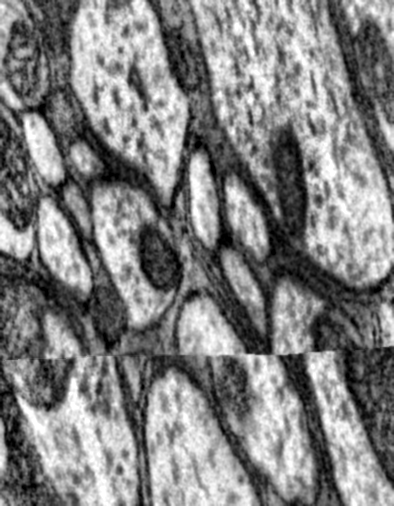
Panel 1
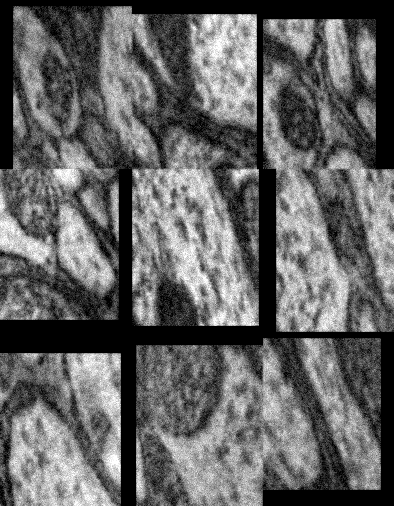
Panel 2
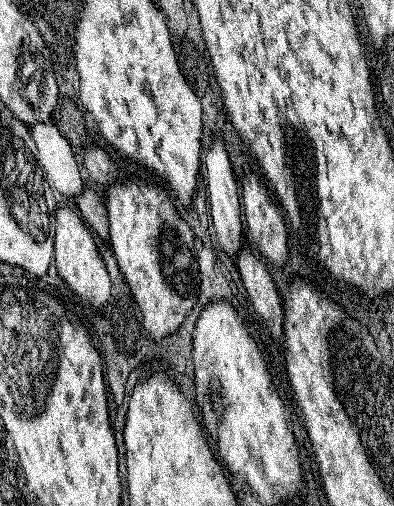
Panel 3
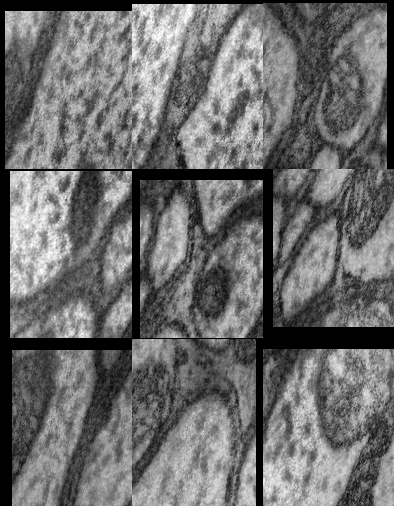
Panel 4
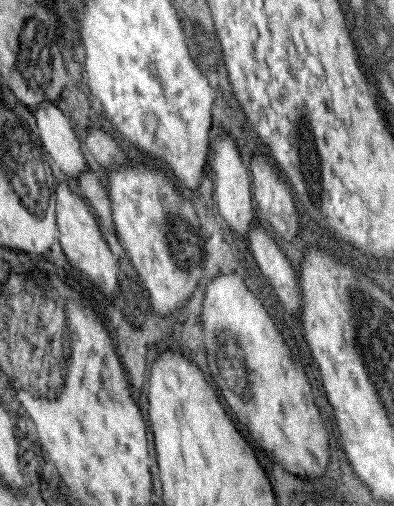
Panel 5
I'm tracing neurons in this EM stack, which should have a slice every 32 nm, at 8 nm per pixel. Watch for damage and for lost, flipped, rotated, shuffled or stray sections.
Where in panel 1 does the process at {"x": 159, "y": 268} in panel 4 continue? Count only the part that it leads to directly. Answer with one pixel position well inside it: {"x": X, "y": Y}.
{"x": 203, "y": 210}

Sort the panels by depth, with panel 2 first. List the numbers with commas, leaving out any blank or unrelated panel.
2, 3, 1, 5, 4

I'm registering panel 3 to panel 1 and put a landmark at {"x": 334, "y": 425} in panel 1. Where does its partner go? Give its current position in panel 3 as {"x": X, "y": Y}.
{"x": 323, "y": 433}

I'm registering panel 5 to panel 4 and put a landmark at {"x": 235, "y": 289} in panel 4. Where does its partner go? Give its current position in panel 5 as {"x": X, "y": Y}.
{"x": 160, "y": 241}

